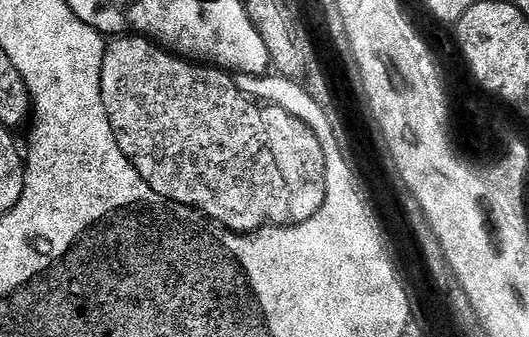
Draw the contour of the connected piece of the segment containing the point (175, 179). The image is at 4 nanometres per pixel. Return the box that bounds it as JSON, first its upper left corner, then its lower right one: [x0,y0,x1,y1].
[100,37,325,233]

